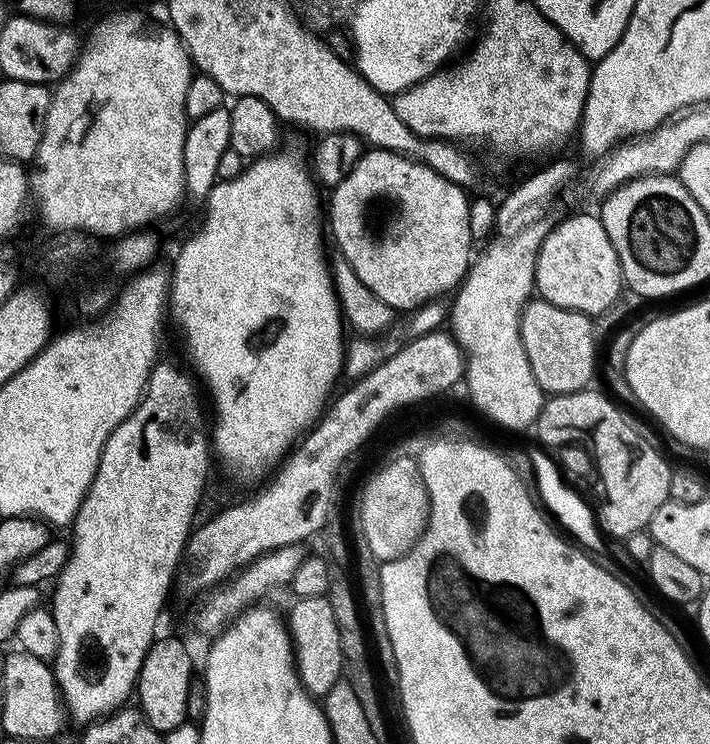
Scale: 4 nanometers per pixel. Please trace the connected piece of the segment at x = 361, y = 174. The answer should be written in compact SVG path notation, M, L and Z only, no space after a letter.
M384 148L365 151L356 165L344 176L344 180L331 189L332 205L329 208L327 205L326 208L327 223L328 220L332 223L331 239L332 236L336 239L336 244L340 247L339 255L350 262L354 274L358 274L358 278L371 292L378 294L378 298L382 298L382 302L386 302L393 310L399 310L401 313L404 311L404 314L411 313L424 304L431 304L444 298L440 296L446 295L445 297L447 297L449 293L464 283L464 277L468 275L468 269L474 259L474 251L472 252L474 241L470 236L469 227L470 210L468 205L470 196L464 192L467 191L461 185L442 178L442 174L430 170L430 166L419 164L407 156L399 156L396 152L388 152Z

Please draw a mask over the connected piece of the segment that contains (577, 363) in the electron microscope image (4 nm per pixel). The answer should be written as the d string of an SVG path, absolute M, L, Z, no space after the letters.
M533 298L520 314L520 337L530 358L530 370L546 394L578 392L589 387L596 372L598 340L591 330L593 317L569 308L559 308L543 298Z

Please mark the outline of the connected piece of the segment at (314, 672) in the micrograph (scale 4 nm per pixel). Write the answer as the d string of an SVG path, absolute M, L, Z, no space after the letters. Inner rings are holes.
M323 596L297 599L297 604L286 612L288 633L292 636L292 647L296 653L296 671L307 692L313 697L323 698L342 679L344 659L342 642L338 638L338 622L334 622L334 610Z

